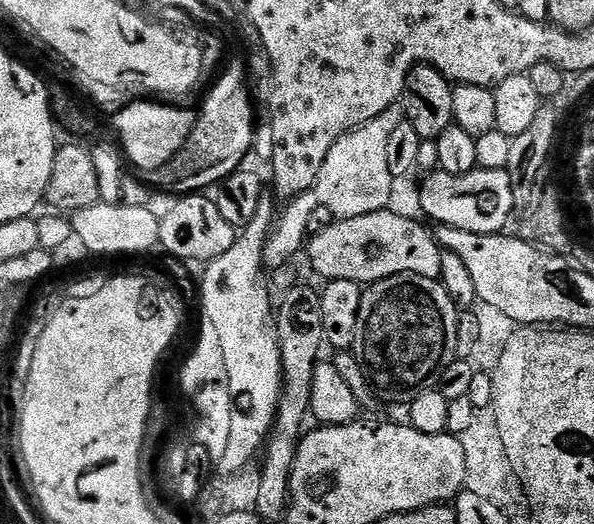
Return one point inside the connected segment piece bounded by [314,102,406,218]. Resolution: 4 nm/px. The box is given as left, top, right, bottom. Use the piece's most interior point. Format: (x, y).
(356, 178)

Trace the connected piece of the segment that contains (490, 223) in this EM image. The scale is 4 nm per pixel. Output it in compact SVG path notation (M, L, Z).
M479 166L471 172L445 172L443 170L432 170L427 173L424 185L420 188L420 204L424 207L424 212L429 216L429 221L436 221L439 225L460 230L470 230L474 234L500 234L511 218L512 212L517 211L514 200L514 186L507 171L503 168L490 170Z

